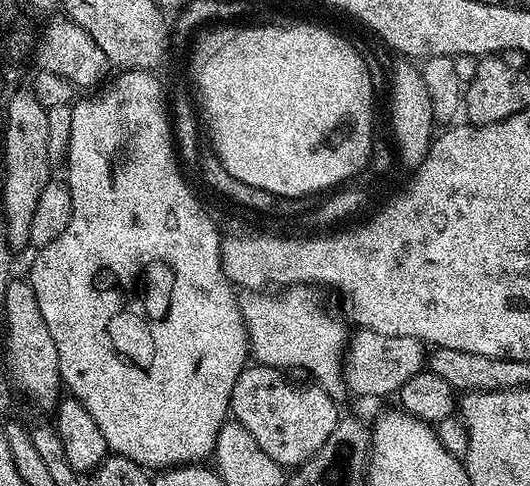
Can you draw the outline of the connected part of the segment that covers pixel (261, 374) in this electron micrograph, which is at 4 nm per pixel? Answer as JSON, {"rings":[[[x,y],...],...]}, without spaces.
{"rings":[[[246,366],[235,381],[235,389],[231,389],[229,410],[271,461],[286,469],[296,469],[319,453],[323,441],[331,437],[339,418],[338,404],[320,385],[296,387],[281,375],[284,374],[275,367]]]}

